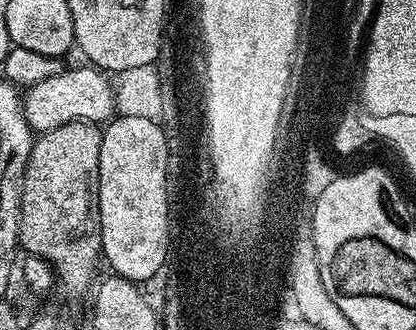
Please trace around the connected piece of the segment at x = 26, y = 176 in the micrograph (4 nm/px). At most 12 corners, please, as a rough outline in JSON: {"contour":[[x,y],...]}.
{"contour":[[100,125],[32,143],[19,243],[92,287],[103,247]]}

